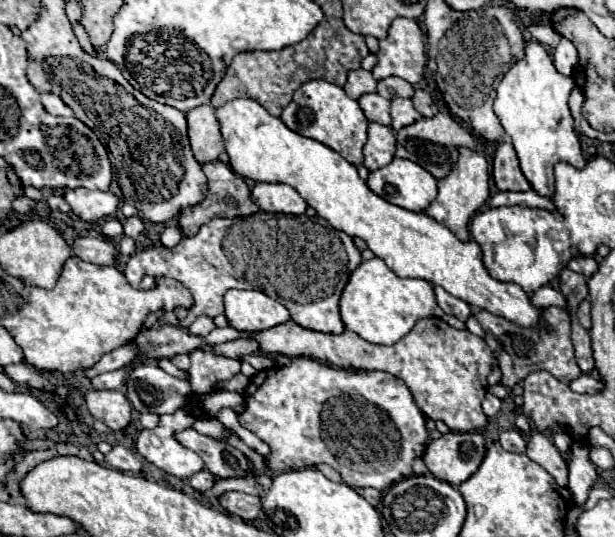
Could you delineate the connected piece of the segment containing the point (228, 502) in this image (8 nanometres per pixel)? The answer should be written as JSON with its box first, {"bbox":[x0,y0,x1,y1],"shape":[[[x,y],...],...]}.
{"bbox":[218,491,262,521],"shape":[[[228,491],[228,493],[220,495],[218,501],[220,501],[220,505],[222,505],[230,515],[242,517],[244,521],[256,519],[258,511],[262,509],[260,497],[248,495],[248,493],[238,493],[238,491]]]}

